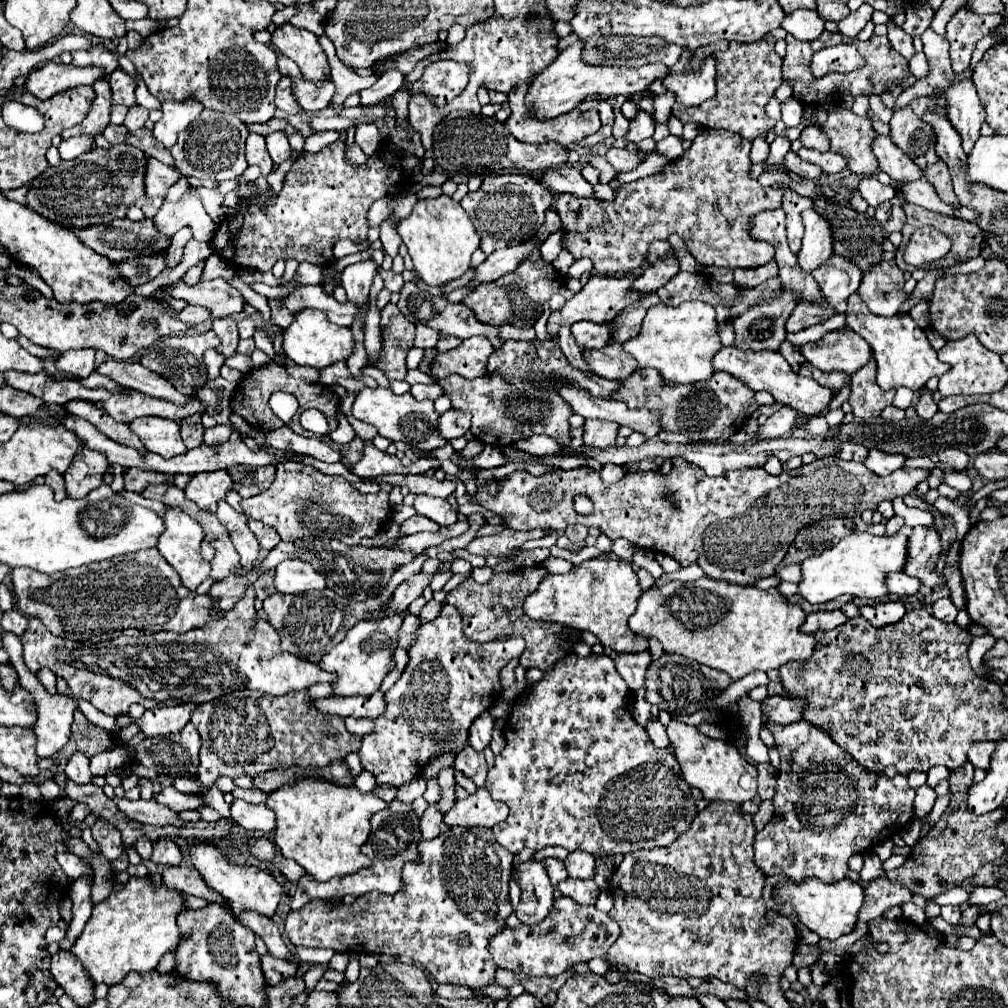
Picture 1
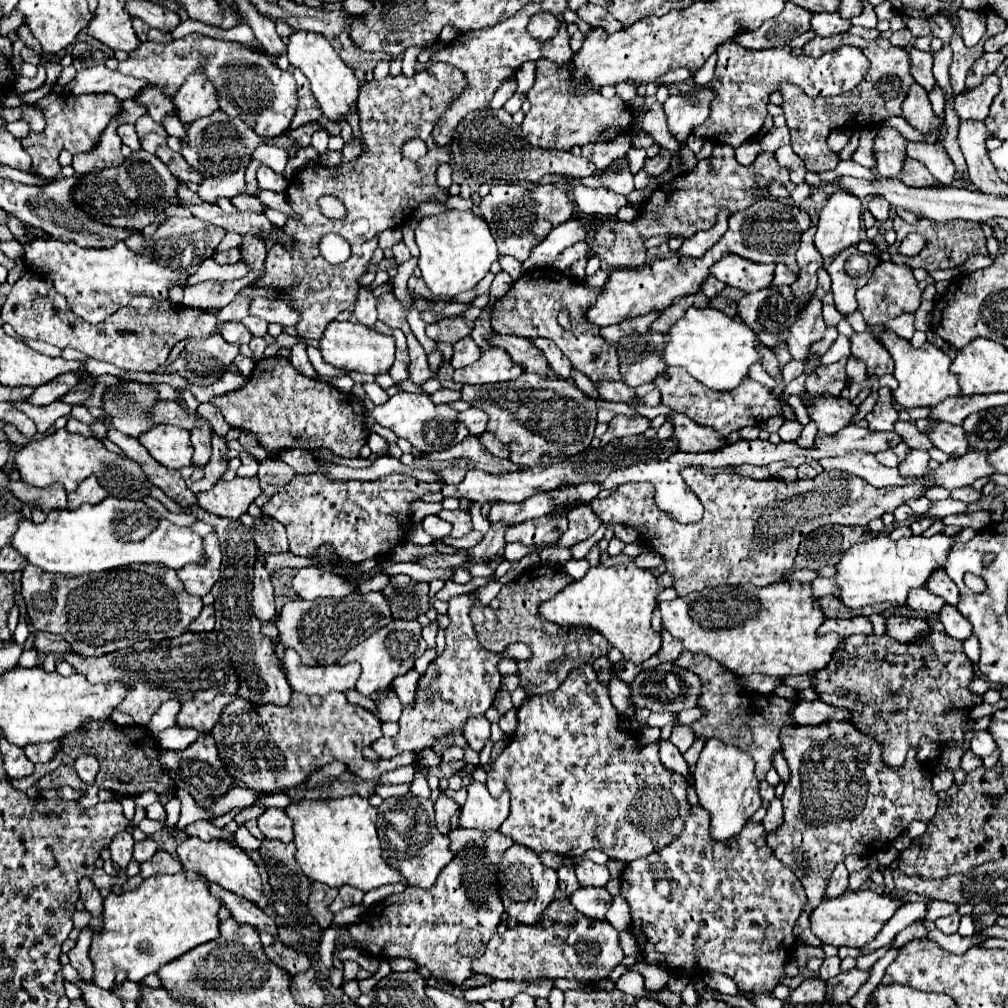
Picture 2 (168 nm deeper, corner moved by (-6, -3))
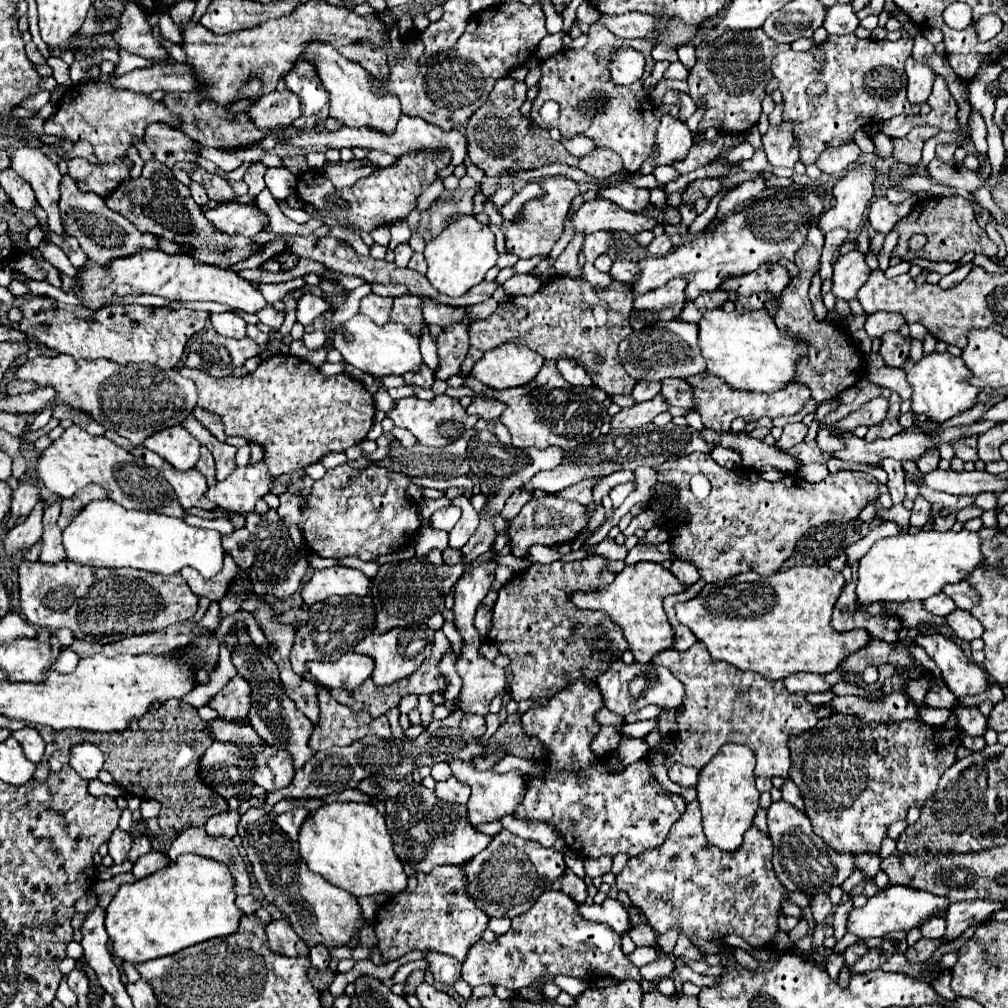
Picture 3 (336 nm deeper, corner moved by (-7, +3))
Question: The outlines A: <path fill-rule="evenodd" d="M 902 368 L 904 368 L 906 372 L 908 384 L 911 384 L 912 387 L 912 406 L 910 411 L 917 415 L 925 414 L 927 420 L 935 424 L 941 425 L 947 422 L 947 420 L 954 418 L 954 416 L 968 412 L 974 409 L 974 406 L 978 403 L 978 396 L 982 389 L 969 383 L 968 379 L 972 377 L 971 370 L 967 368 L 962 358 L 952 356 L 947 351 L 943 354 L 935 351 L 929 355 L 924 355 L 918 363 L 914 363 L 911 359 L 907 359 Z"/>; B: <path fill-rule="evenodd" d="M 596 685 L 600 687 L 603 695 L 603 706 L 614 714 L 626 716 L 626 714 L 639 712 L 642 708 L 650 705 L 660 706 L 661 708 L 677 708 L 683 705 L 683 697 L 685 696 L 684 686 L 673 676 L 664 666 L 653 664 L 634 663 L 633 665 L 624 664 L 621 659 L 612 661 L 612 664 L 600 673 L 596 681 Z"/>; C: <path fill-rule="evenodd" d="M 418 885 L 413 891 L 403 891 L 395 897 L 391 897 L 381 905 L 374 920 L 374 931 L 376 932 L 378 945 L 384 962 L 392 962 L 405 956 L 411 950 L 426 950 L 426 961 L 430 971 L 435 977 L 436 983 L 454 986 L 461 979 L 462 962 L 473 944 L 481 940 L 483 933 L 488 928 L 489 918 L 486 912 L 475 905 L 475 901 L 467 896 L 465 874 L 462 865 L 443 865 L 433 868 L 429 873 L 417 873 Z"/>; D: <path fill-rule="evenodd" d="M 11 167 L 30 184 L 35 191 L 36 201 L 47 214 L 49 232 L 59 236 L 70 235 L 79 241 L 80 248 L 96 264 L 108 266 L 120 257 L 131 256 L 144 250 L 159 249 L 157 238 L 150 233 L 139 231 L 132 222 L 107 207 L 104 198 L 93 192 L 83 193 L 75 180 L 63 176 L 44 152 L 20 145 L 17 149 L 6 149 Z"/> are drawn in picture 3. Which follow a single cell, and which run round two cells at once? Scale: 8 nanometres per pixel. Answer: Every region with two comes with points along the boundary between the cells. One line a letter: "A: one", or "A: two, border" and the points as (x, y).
A: one
B: one
C: two, border (427, 951), (446, 953), (461, 962)
D: two, border (64, 176), (59, 184), (59, 201), (57, 204), (62, 227), (67, 233)

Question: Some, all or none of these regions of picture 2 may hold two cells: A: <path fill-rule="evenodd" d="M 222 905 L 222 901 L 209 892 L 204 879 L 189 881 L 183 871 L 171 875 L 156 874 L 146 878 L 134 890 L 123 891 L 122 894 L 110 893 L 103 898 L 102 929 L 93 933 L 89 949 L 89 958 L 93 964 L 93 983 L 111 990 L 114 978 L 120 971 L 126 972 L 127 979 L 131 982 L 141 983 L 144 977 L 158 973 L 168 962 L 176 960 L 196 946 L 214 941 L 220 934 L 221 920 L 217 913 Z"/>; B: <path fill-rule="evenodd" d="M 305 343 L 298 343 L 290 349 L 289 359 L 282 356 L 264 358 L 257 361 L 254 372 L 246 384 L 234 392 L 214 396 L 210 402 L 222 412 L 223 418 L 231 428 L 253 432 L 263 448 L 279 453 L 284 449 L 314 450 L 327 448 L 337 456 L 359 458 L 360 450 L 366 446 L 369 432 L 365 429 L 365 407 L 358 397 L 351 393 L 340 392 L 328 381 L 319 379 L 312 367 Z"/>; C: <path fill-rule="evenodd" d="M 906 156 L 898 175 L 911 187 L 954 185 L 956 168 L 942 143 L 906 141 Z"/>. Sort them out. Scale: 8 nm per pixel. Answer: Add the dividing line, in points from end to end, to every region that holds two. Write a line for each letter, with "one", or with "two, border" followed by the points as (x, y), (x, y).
A: one
B: two, border (289, 359), (289, 362), (300, 373), (306, 377), (319, 379)
C: two, border (906, 155), (921, 161), (939, 184)

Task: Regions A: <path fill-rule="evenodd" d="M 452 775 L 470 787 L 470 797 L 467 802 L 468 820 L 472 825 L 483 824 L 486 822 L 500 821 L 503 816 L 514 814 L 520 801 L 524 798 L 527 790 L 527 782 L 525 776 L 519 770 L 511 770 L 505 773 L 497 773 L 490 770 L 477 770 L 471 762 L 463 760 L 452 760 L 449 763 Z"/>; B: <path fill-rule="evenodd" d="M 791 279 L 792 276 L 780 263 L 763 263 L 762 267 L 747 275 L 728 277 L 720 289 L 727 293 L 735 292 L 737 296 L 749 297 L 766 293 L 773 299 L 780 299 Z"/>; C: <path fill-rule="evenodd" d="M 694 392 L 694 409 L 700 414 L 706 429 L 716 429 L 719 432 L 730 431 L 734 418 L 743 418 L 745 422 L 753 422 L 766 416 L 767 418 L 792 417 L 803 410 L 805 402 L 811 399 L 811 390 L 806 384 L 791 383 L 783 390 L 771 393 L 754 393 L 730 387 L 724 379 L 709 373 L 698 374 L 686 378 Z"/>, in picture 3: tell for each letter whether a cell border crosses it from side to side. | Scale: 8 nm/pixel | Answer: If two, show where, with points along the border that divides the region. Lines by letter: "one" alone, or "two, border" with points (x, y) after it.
A: one
B: one
C: one

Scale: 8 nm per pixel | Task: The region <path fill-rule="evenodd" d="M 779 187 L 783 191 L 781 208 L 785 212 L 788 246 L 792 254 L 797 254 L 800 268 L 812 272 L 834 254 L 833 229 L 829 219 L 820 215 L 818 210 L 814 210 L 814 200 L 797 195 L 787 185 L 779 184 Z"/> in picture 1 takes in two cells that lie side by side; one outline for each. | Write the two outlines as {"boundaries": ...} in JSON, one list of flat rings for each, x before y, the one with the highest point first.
{"boundaries":[[[779,184,779,187,783,191,781,208,785,212,788,246,792,254,798,254,805,232,802,215,804,210,813,208,814,200,797,195,787,185]],[[814,208,804,210,802,217,805,232,797,259,803,271,812,272,834,254,833,229,829,219]]]}

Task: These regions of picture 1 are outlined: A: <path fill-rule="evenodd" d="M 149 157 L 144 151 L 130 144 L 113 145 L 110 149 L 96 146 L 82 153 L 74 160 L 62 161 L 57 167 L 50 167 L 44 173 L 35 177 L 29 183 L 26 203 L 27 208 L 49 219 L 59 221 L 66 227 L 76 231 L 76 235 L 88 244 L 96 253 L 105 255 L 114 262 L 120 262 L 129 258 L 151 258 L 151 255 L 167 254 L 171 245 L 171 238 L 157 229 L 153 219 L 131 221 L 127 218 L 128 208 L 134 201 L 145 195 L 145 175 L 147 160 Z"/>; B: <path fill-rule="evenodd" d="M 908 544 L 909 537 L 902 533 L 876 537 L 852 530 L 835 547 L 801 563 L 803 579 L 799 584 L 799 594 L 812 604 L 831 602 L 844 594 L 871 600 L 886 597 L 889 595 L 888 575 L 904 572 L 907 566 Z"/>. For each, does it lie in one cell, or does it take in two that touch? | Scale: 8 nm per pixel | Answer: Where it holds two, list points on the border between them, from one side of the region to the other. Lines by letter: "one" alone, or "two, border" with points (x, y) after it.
A: two, border (126, 217), (119, 217), (108, 223), (92, 224), (76, 231)
B: one

